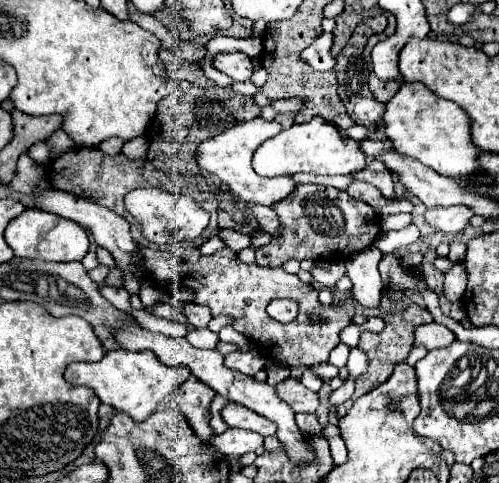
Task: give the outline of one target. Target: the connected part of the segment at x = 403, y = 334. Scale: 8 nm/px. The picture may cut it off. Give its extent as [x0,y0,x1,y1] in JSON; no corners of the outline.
[335,304,433,418]

